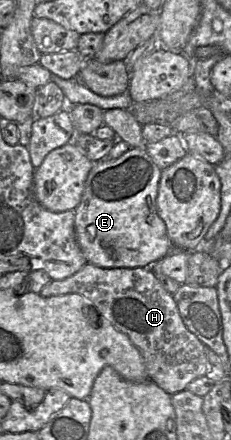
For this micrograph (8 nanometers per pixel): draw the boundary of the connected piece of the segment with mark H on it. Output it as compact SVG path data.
M87 263L66 279L51 280L39 293L44 297L76 293L91 300L97 313L127 335L139 350L148 379L169 395L185 390L192 380L206 376L205 345L186 328L173 295L162 287L150 268L100 268Z

